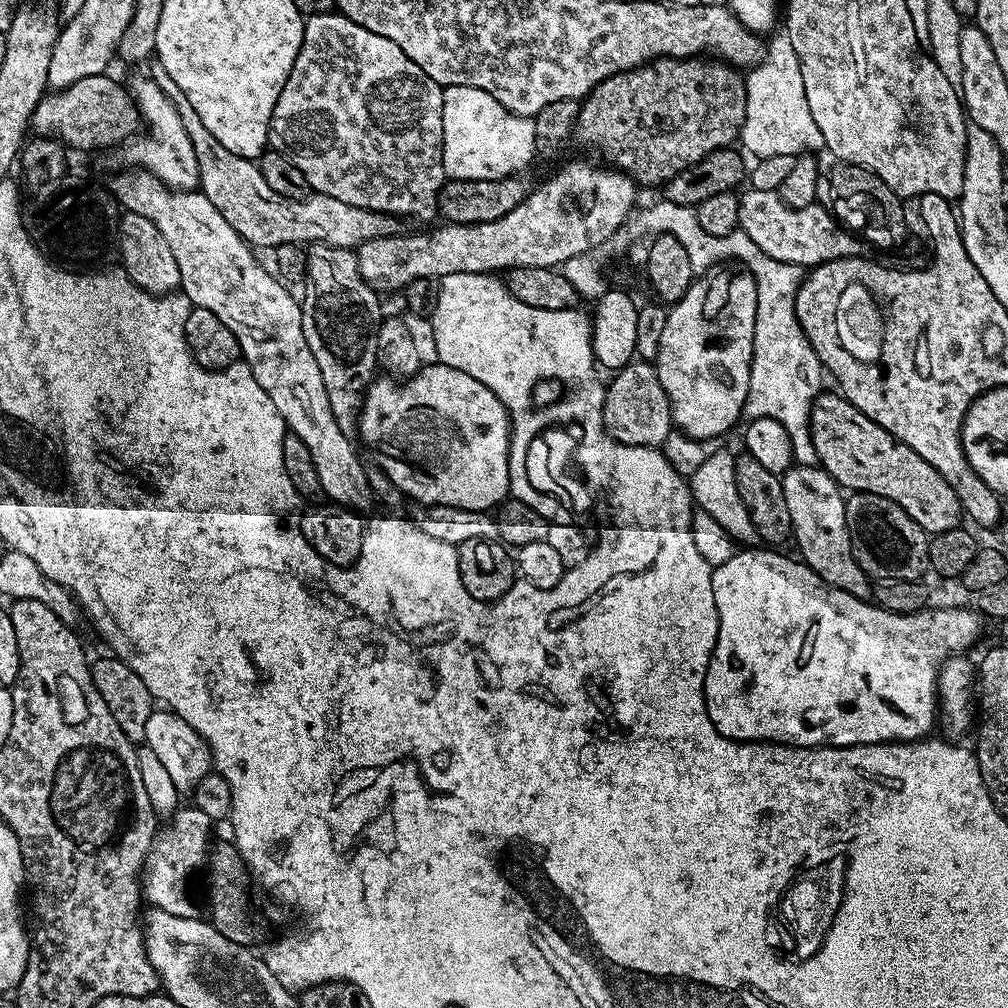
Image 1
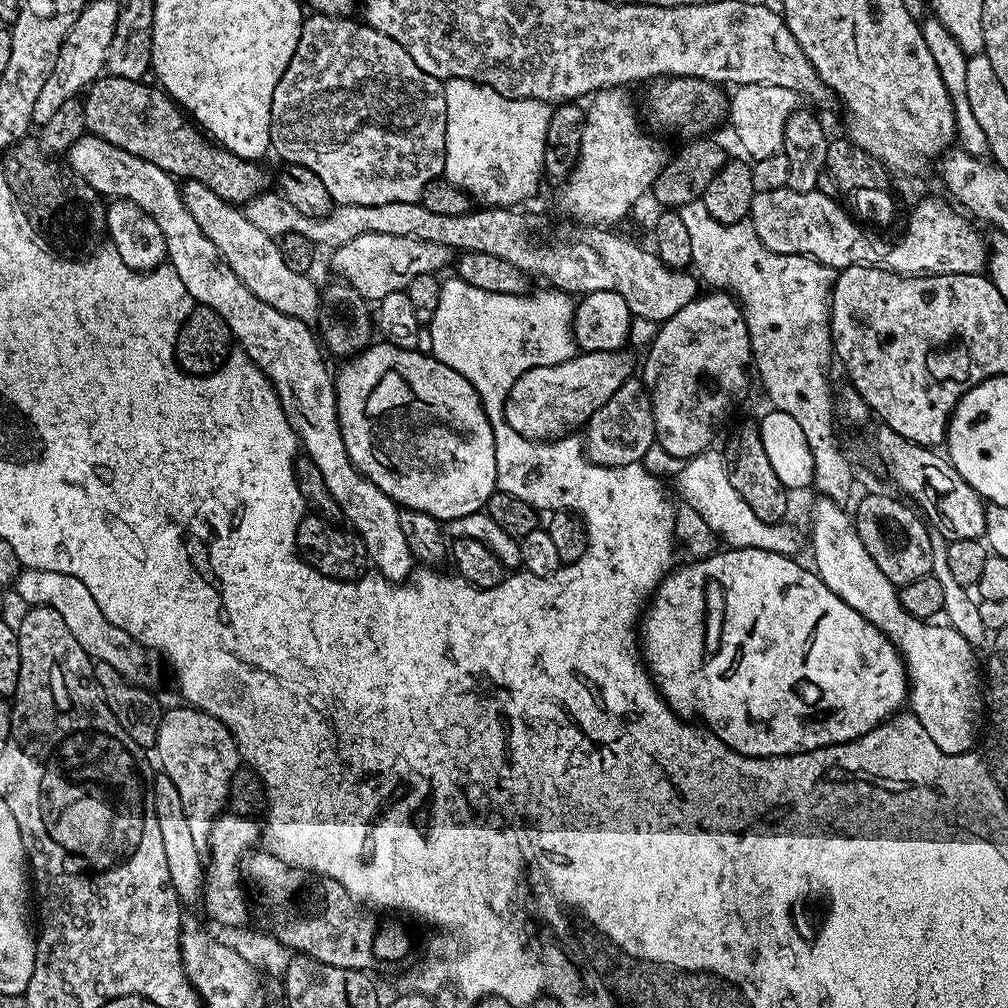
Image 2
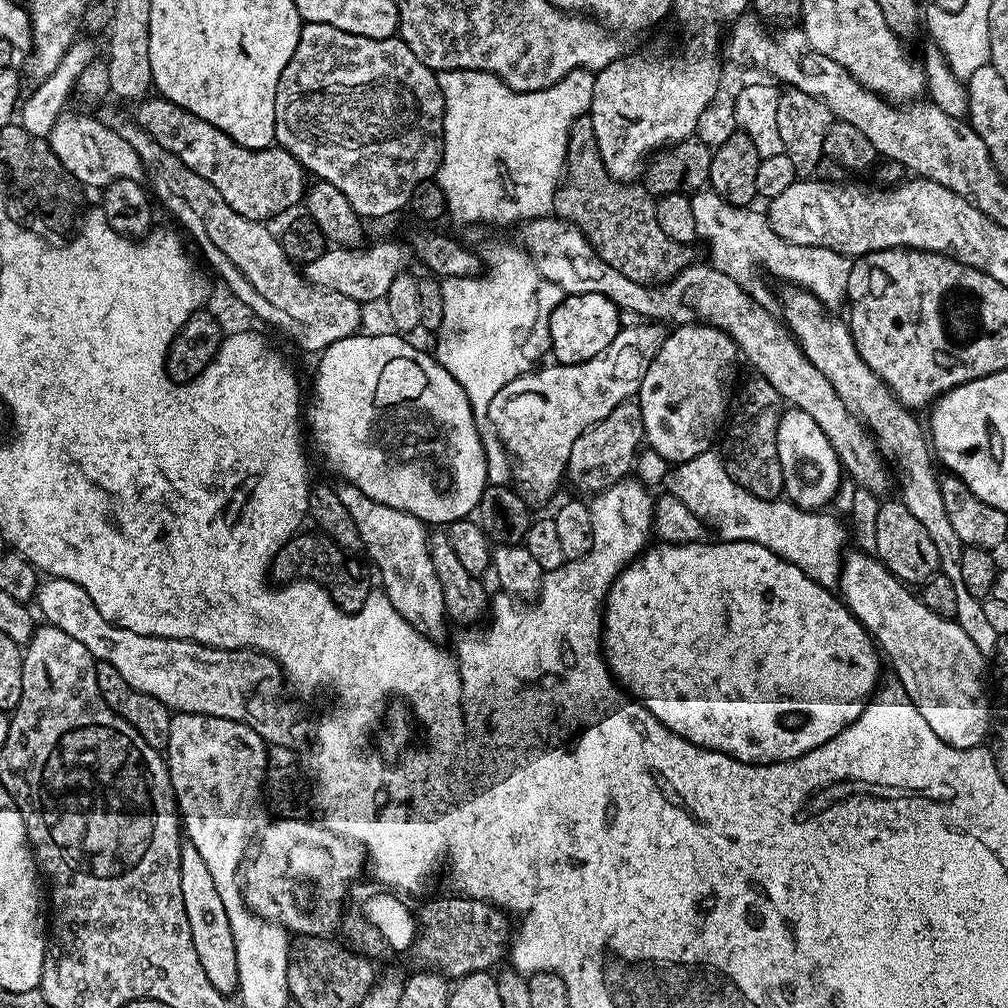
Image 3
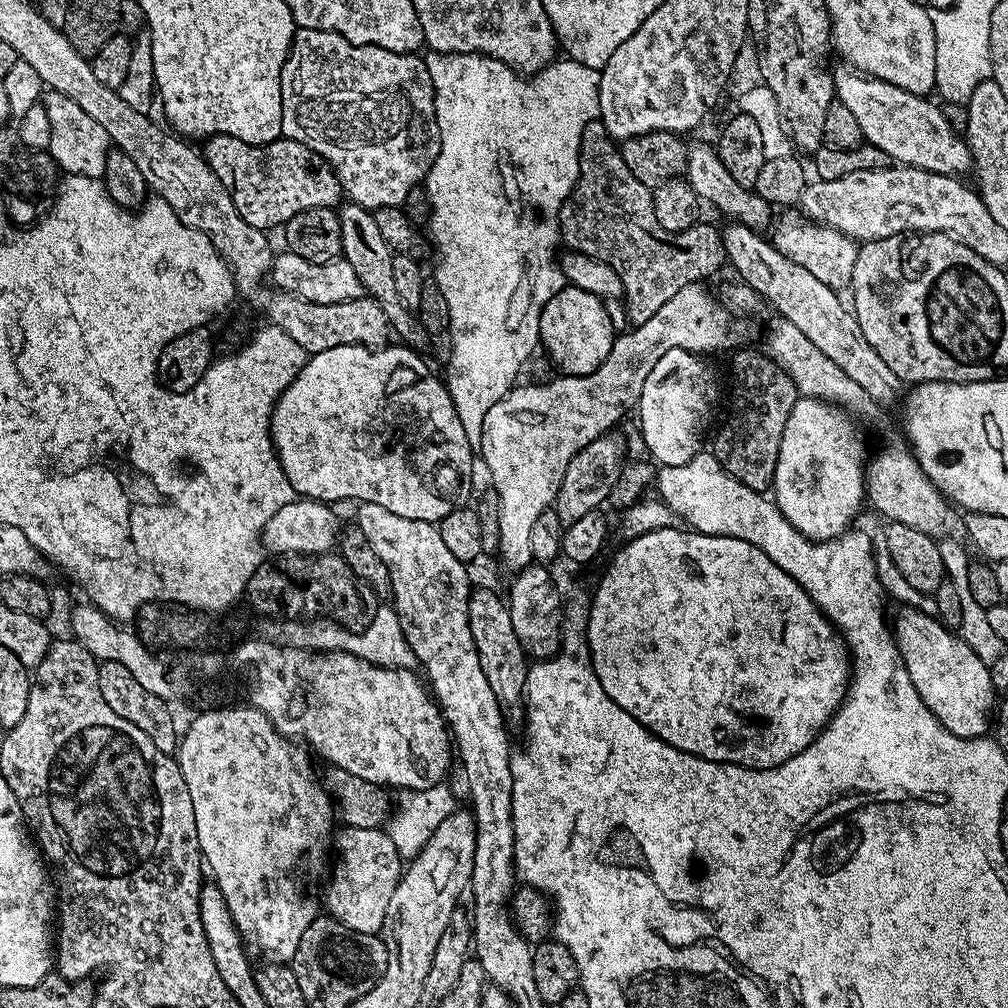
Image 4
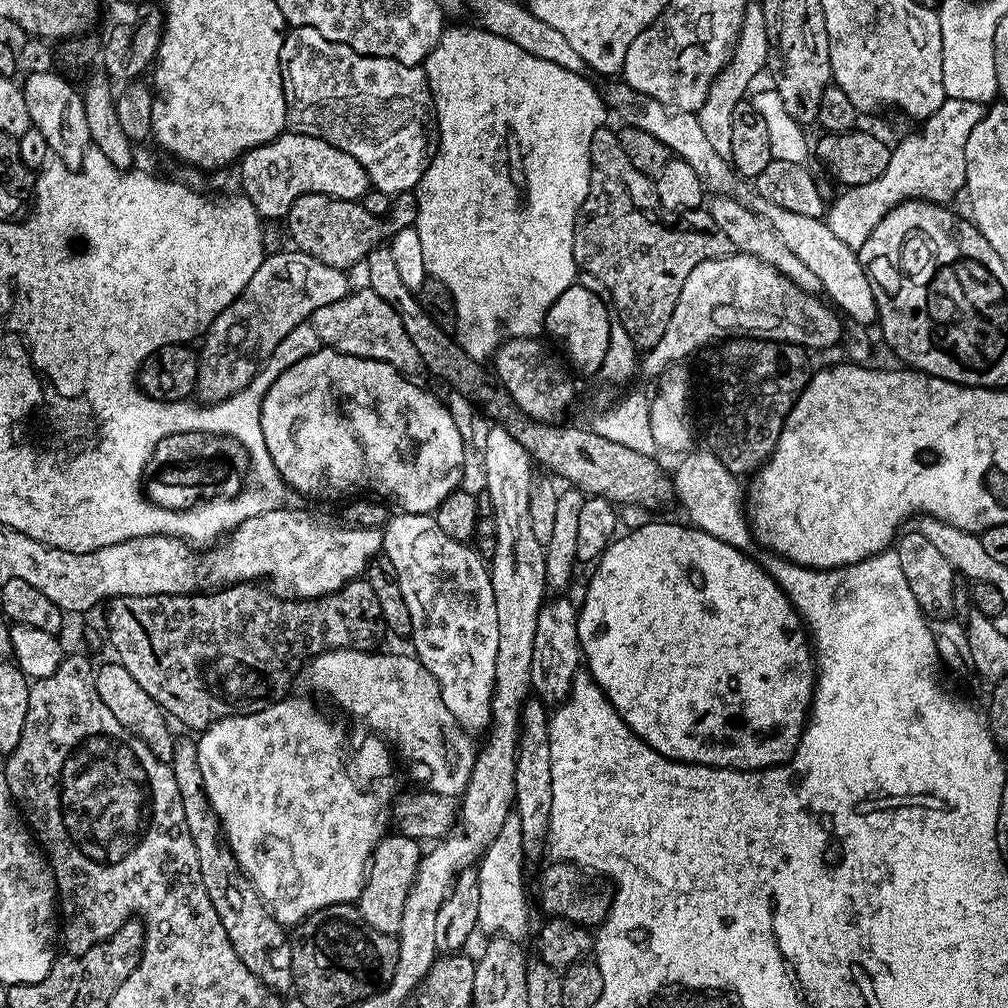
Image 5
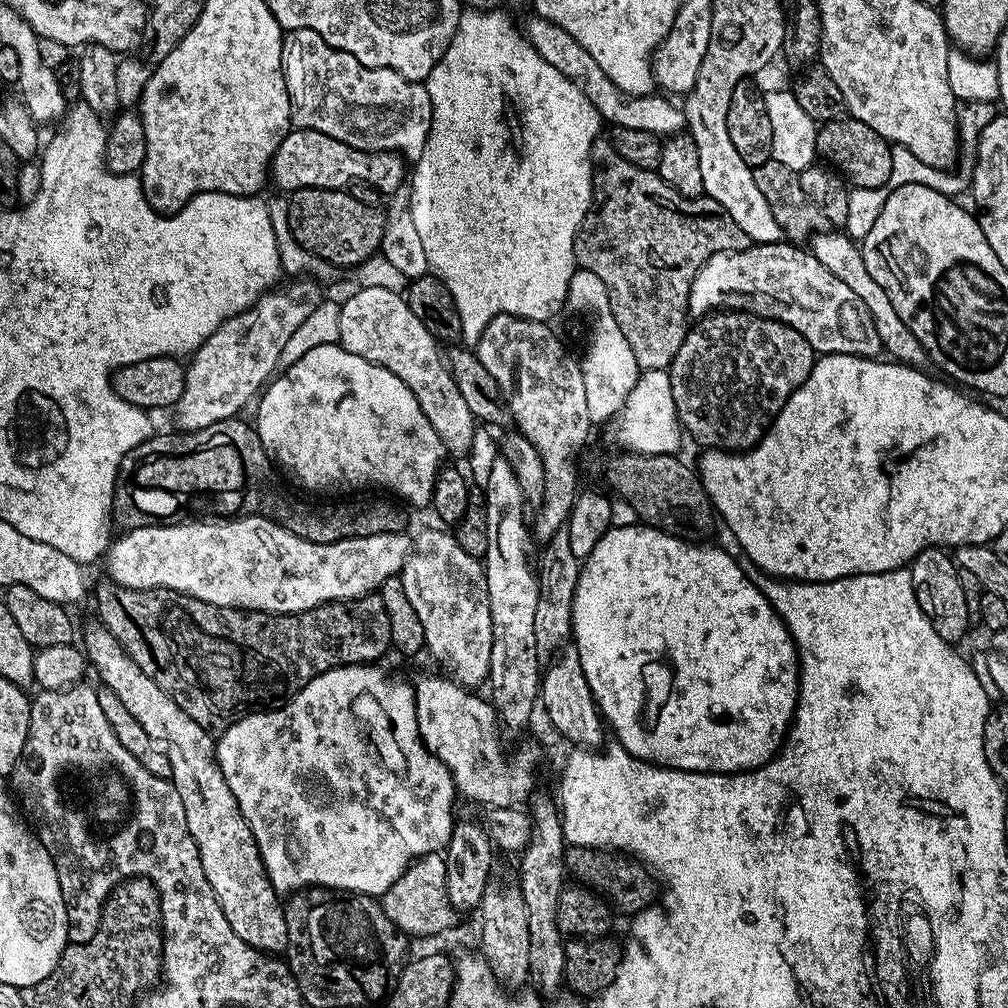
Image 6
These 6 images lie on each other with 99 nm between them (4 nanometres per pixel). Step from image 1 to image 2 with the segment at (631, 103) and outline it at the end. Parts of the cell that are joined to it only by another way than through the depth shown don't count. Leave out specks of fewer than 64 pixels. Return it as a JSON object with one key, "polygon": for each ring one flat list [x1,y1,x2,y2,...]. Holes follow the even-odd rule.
{"polygon":[[662,76,651,81,645,88,648,89,644,92,642,116,647,127,656,134,673,132,676,136,696,138,711,133,708,131,718,127,723,120,725,123,730,112,730,100,725,89,697,76]]}

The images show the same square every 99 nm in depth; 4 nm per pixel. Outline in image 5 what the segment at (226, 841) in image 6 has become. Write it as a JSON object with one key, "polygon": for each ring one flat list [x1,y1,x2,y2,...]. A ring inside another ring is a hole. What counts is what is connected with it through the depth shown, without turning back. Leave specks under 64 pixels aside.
{"polygon":[[177,743,174,757,174,771,176,781,180,787,180,794,184,798,184,821,188,832,196,844,196,853,200,860,201,880,208,893,210,902,246,970,250,970,263,982,265,988,271,989,277,995,286,996,293,991,292,954,291,951,276,952,285,947,285,925,279,924,272,913,264,907,264,900,252,887,247,876,243,875,236,863,232,852,223,843,216,844,222,836,218,821,211,808,208,807,208,798,204,795,201,785,194,782,198,776,196,766,195,743]]}

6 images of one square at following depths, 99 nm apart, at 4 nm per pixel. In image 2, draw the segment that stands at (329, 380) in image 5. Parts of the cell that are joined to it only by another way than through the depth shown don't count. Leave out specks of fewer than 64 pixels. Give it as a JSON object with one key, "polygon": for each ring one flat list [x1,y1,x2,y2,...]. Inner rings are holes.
{"polygon":[[372,342,359,355,351,357,345,363,348,365,340,373,337,371,334,376,338,422,342,430,342,442,346,442,346,454,350,462,365,478,374,482,374,486,378,486,382,494,389,496,401,509,420,511,422,514,433,516,439,522,466,518,466,514,485,511,485,504,493,492,497,491,498,473,494,466,494,430,486,418,484,407,480,405,474,386,470,386,470,382,466,382,466,378,462,378,458,370,450,370,450,366,438,362,436,357,427,351,399,348,387,342,379,343]]}

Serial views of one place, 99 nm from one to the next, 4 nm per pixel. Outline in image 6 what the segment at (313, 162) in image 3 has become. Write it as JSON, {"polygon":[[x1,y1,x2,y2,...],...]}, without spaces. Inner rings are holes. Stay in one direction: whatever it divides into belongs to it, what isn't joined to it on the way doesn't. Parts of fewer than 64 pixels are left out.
{"polygon":[[291,29,282,46,282,70,292,107,292,123,297,128,318,130,346,142,360,152,395,152,405,161,414,162,426,146,432,121,432,103,427,87,419,80,407,80,389,68,371,68,349,52,330,46,314,30]]}

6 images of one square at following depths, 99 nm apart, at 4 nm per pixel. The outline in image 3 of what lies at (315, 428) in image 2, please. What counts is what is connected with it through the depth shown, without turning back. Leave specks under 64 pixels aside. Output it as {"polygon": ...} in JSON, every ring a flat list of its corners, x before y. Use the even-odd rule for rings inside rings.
{"polygon":[[62,115,58,122,54,122,54,130,46,139,54,154,58,154,58,162,62,162,62,166,66,166,66,170,70,170,70,174,74,174,74,178,89,189,102,190,110,182,122,178,145,179,144,163,138,158,134,146,130,146,130,142,126,142,126,138,118,135,113,128,107,128,95,115],[341,483,336,488,338,498,342,498,342,506,354,518,354,526,358,526,358,534,364,543,366,556,376,563,380,571,382,591,388,595,394,610,406,618,423,636,437,642,443,641,446,613,442,586,434,572,428,549,429,529,421,520,406,514,402,510,394,510,390,506,382,506,382,502,374,502,374,498,366,498,362,490,352,484]]}

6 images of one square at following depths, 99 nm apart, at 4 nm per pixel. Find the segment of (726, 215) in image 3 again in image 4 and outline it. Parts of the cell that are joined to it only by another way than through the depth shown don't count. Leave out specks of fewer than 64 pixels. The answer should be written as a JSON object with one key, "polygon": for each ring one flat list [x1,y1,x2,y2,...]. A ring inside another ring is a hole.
{"polygon":[[788,206,781,212,783,213,777,220,775,217,774,227,771,229,771,232,773,231,770,234,772,245,786,258,792,259,800,266,810,270,826,286,835,290,847,289,851,285,854,264,857,261,857,250,859,248,857,241,832,227,826,227,823,224,806,219,797,207]]}

